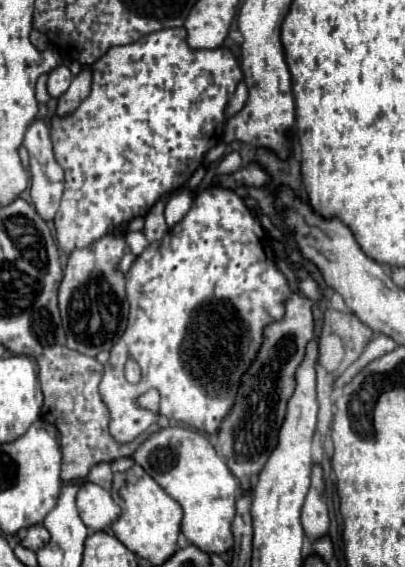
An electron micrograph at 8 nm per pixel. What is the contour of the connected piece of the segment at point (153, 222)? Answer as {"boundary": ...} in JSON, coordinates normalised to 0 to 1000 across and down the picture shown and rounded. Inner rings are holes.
{"boundary":[[[375,363],[370,374],[360,377],[360,399],[356,399],[356,416],[365,420],[365,427],[385,427],[400,423],[400,416],[415,409],[415,399],[395,377],[395,363]]]}

